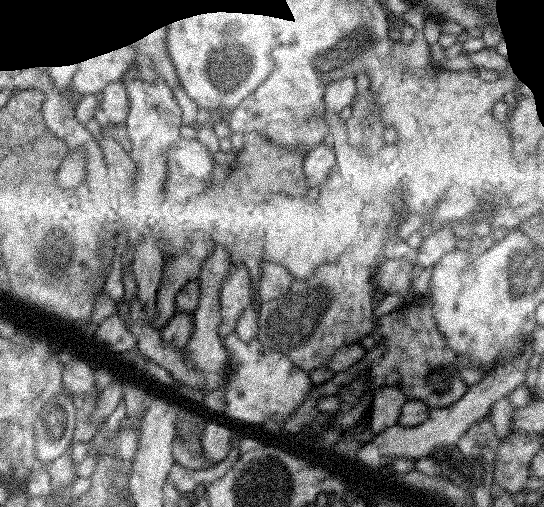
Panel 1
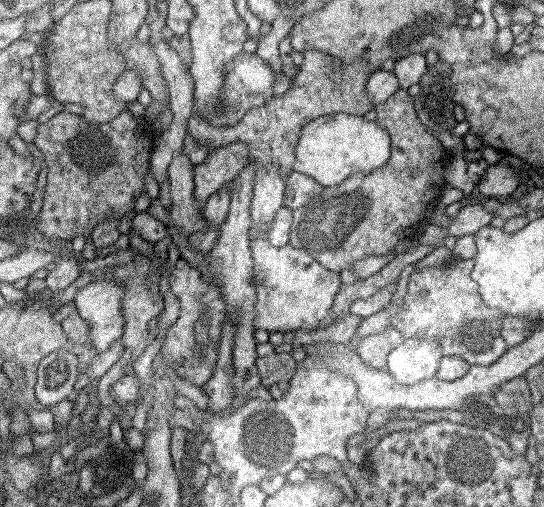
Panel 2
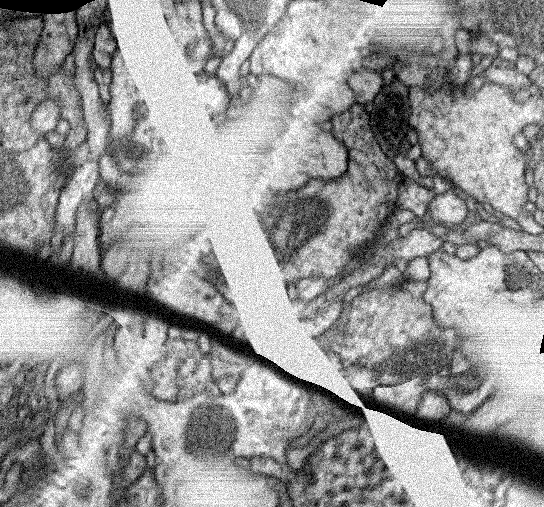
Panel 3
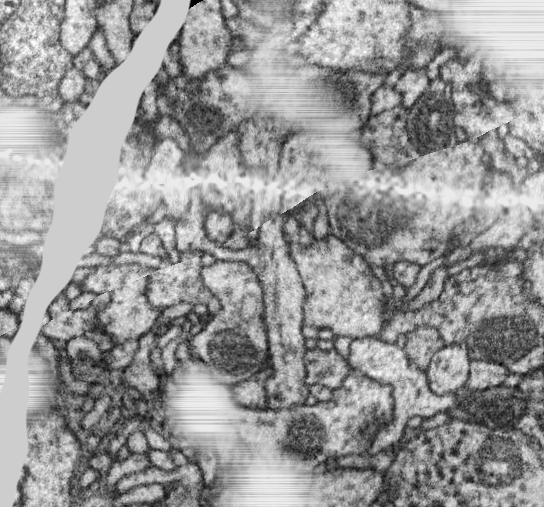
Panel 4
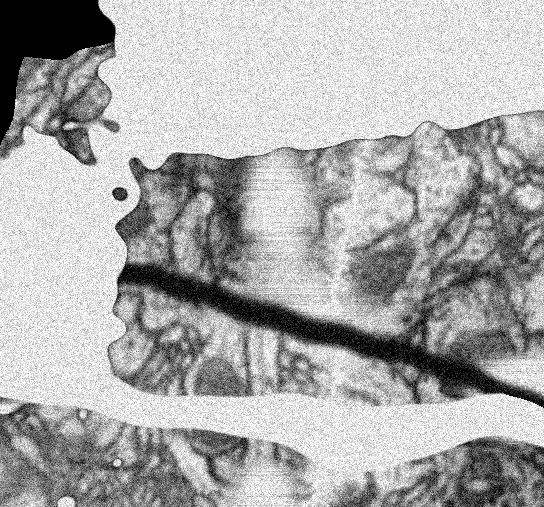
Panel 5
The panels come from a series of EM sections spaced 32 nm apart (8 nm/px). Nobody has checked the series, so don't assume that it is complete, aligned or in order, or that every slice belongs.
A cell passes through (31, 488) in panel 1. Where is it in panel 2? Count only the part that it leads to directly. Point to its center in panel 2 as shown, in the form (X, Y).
(42, 420)

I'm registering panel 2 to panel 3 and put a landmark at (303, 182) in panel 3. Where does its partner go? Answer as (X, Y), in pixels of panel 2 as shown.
(346, 175)

